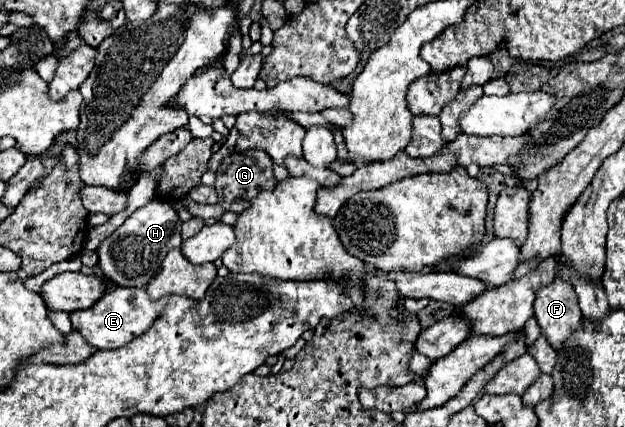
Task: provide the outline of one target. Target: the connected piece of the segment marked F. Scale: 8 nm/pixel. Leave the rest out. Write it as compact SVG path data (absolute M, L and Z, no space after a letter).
M560 271L554 283L540 287L534 301L534 317L554 349L560 349L580 329L582 315L574 287L564 287Z

